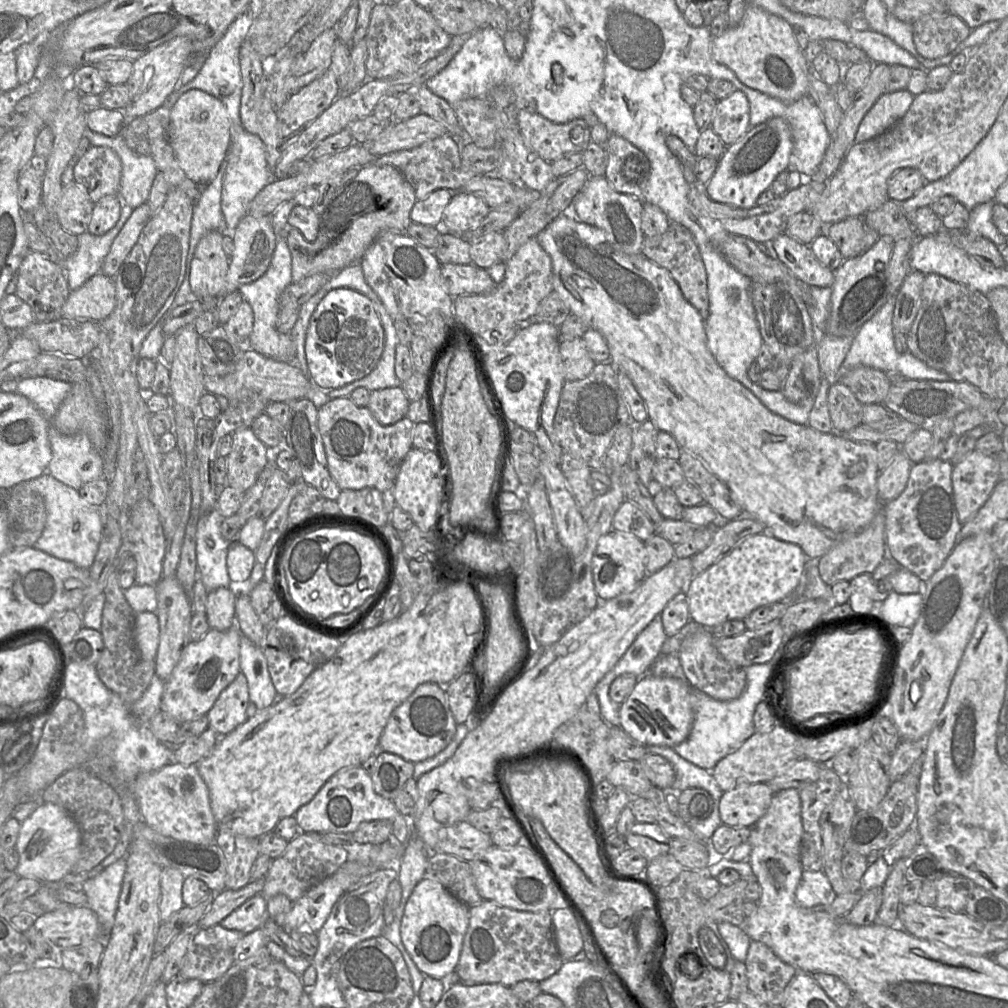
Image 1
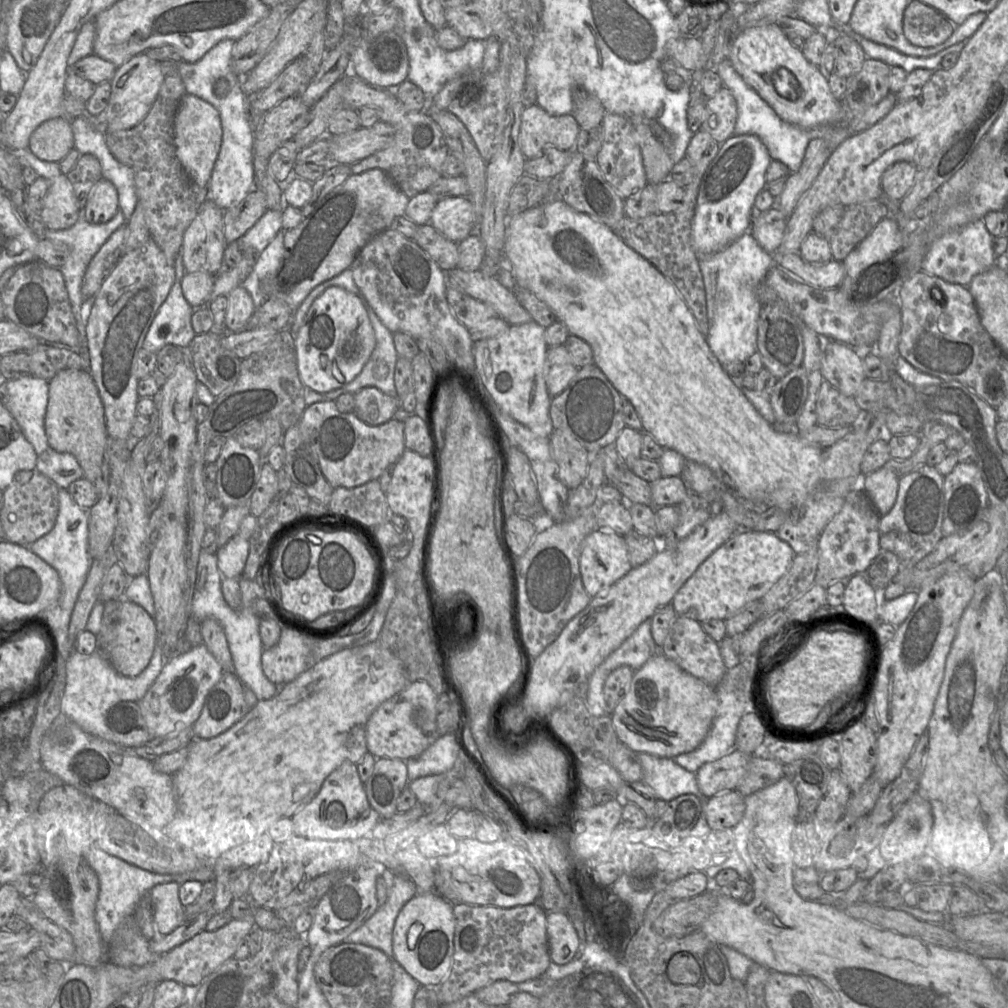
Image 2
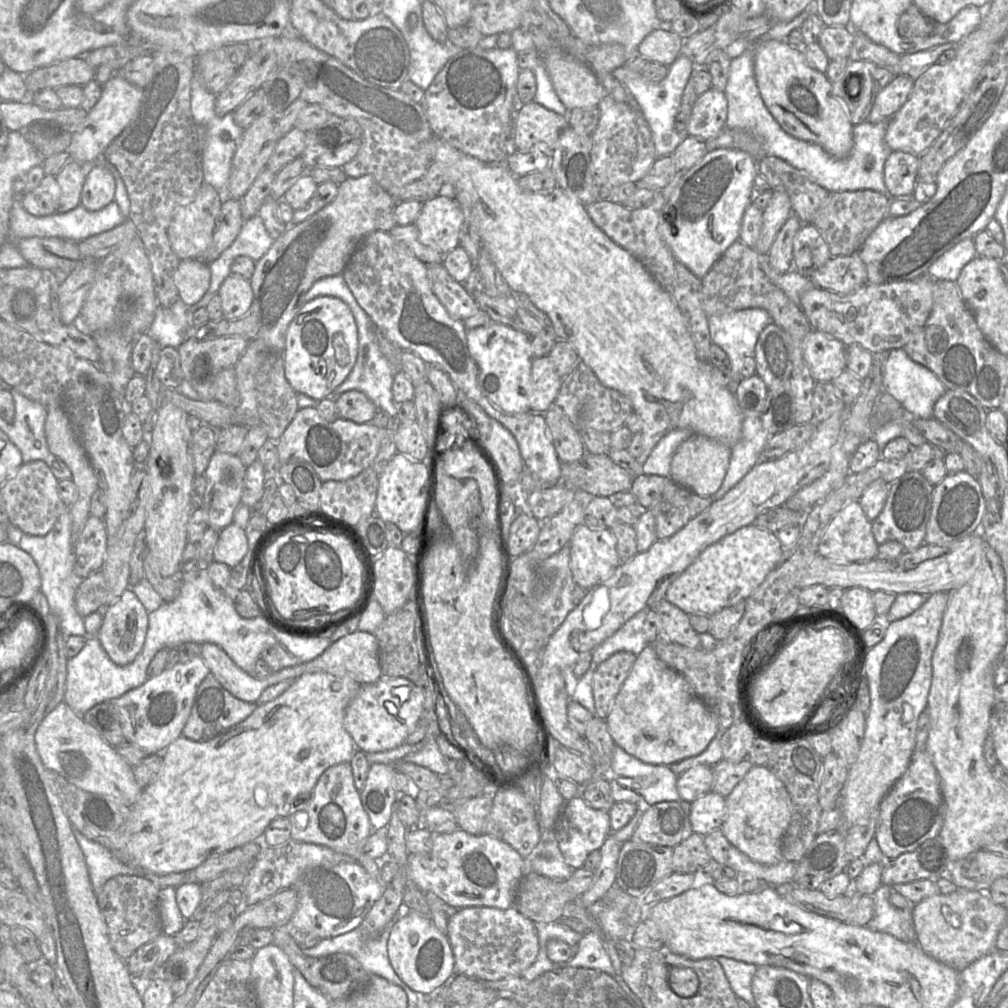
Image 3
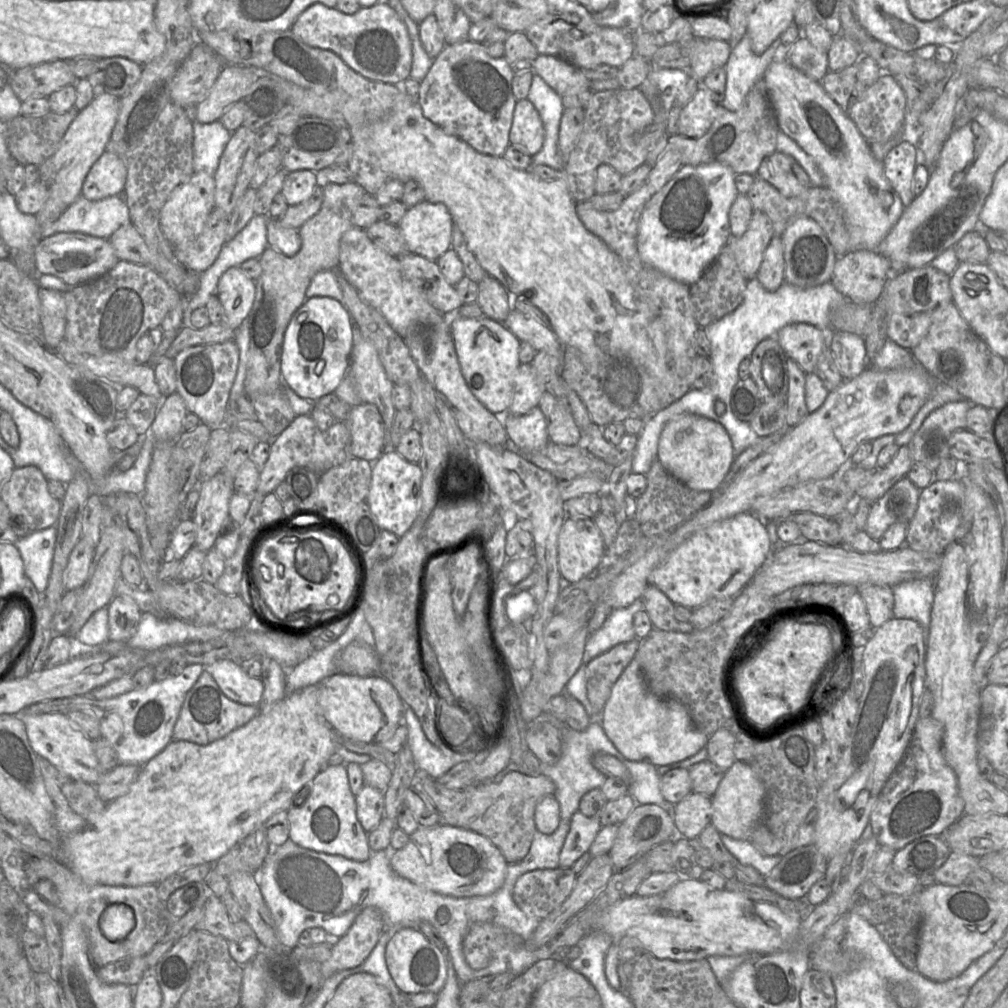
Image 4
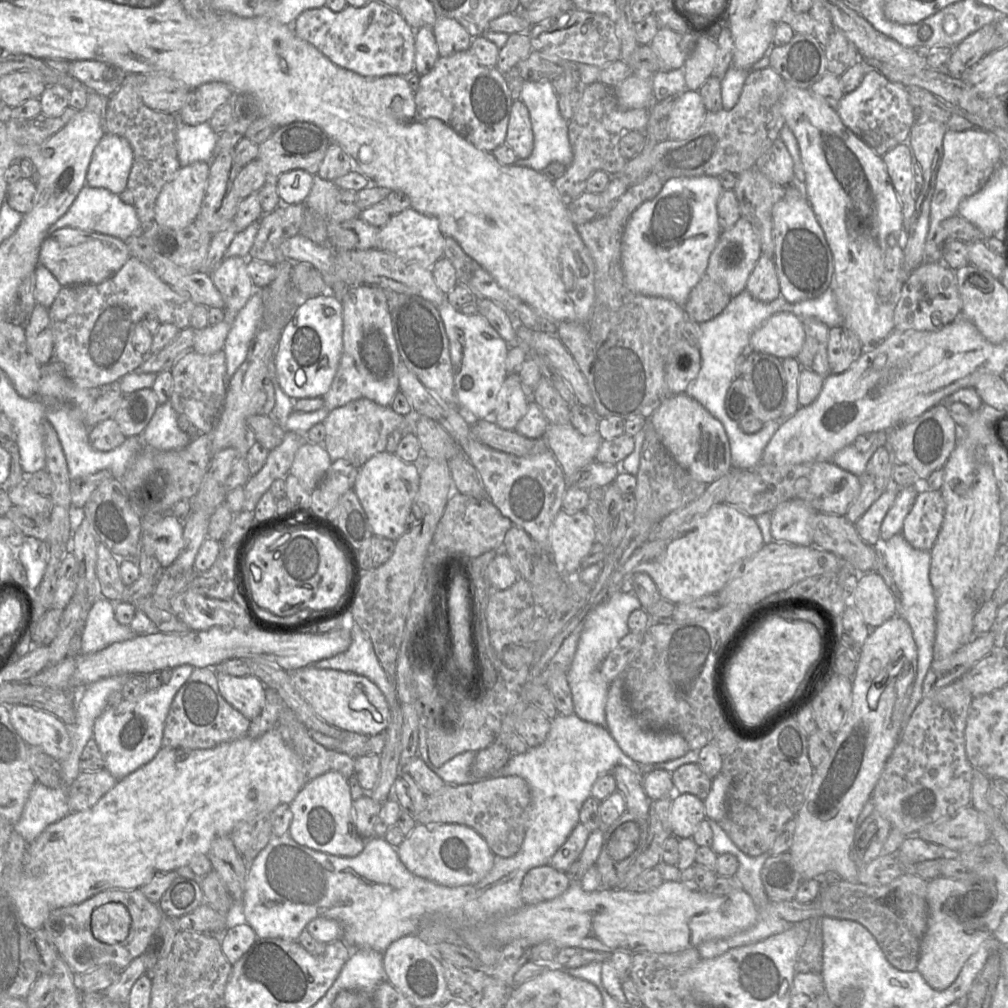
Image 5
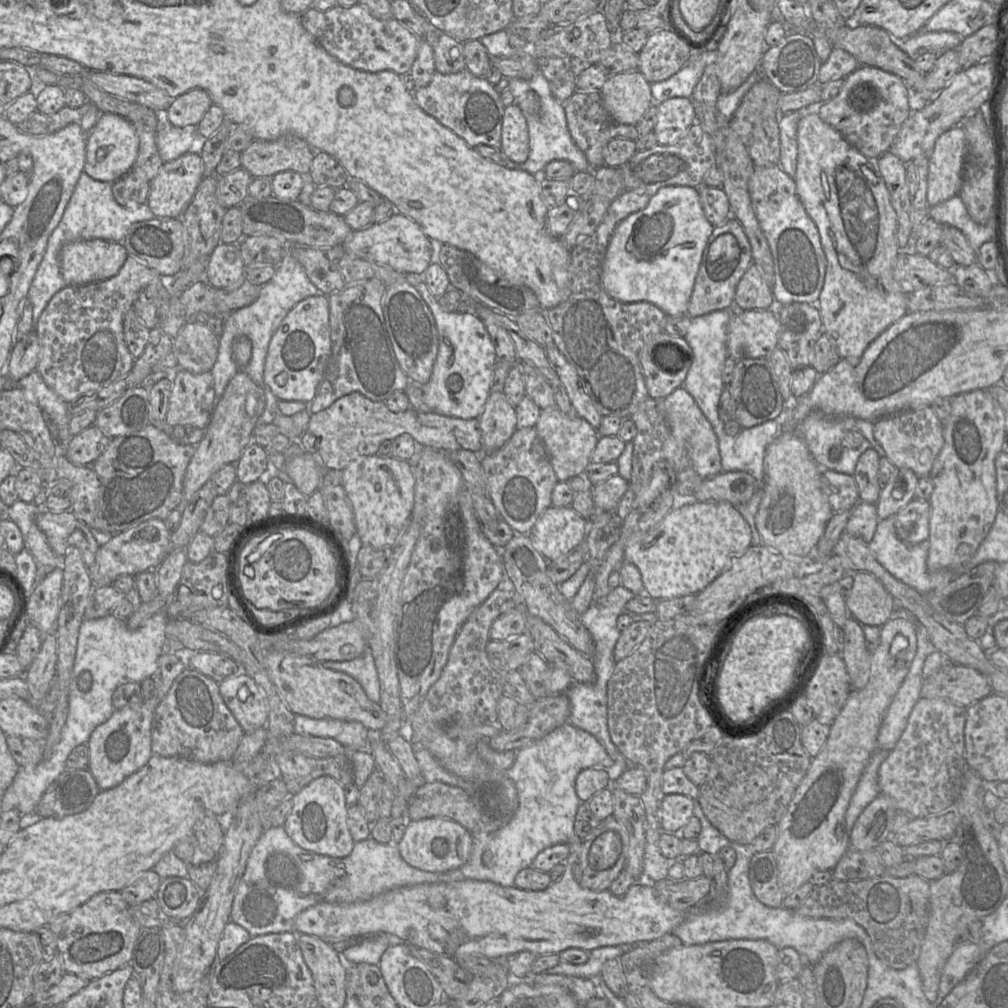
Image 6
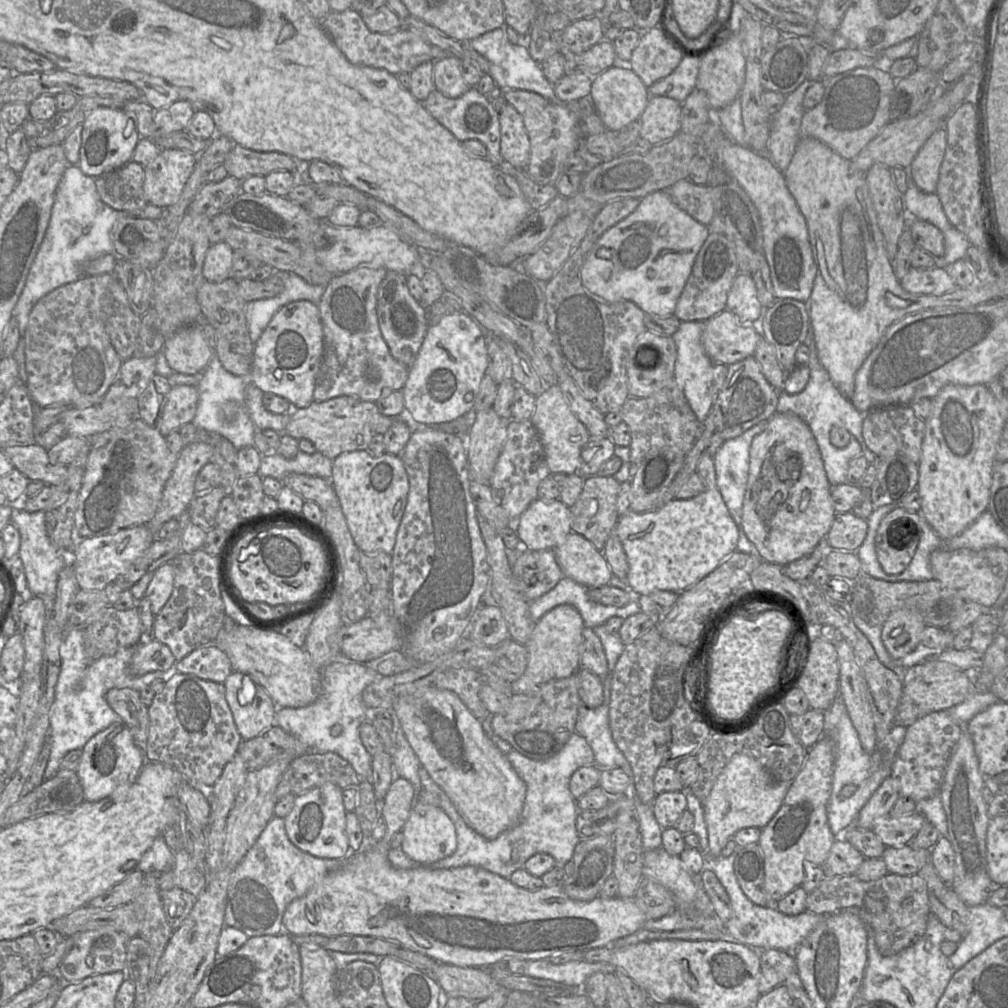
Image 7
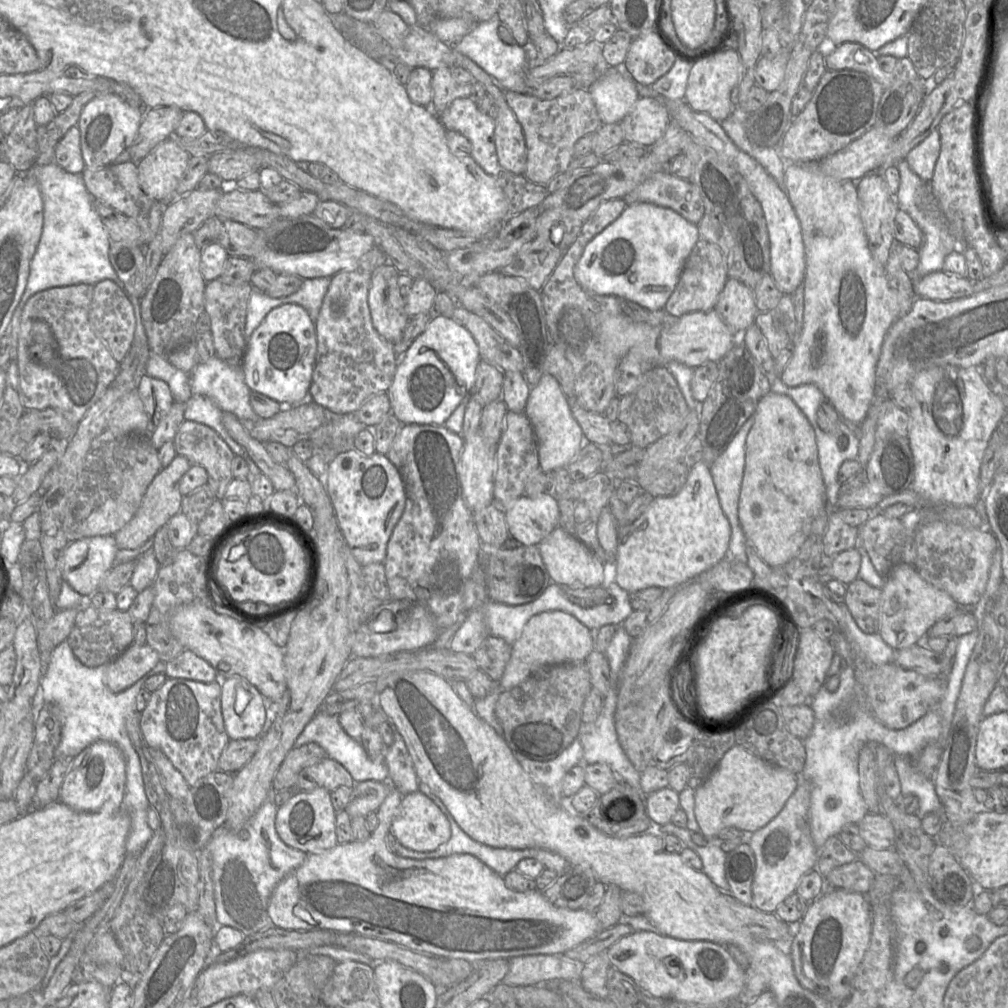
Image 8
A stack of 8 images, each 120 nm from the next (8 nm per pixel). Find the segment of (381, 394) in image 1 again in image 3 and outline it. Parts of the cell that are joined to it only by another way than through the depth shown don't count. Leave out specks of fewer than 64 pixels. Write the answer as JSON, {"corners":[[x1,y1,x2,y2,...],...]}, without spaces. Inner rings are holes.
{"corners":[[358,390,347,391,334,400,340,417,357,424,369,423,378,412,376,405]]}

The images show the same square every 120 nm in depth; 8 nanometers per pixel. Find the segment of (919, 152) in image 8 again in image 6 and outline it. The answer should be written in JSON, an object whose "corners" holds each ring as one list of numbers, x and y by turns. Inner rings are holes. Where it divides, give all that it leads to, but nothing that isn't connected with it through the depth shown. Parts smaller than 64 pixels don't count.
{"corners":[[954,126,935,141,929,157,927,203,936,206,960,192,966,138,961,126]]}

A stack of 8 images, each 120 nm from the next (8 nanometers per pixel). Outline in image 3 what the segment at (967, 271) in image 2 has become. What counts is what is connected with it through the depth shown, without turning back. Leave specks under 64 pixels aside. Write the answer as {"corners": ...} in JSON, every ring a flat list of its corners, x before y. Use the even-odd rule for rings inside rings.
{"corners":[[967,238,940,256,927,269,927,275,932,279,956,282,963,267,977,256,973,238]]}

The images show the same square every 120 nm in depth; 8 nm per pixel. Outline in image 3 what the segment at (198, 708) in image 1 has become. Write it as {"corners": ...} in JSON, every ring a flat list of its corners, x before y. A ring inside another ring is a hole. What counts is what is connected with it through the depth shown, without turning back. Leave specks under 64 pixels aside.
{"corners":[[196,656,186,663,177,663,161,674,126,692,121,697,109,701,117,708,123,734,127,742,142,748,147,755,159,754,182,735,182,730,190,716,198,686,210,673,201,657]]}

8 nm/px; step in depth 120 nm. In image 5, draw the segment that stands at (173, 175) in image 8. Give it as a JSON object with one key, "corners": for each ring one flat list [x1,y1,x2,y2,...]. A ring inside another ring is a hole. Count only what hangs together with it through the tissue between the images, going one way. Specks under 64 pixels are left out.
{"corners":[[197,161,180,167,162,187,155,203,155,224,183,229,200,211,210,173,210,162]]}

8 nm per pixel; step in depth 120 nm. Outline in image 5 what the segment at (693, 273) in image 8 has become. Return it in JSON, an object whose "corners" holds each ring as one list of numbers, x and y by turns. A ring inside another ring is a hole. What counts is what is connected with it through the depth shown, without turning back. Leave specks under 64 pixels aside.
{"corners":[[741,217,732,228,721,231,709,257,706,275,720,281,726,292,733,298,745,290,749,275,761,255,759,236,751,223]]}

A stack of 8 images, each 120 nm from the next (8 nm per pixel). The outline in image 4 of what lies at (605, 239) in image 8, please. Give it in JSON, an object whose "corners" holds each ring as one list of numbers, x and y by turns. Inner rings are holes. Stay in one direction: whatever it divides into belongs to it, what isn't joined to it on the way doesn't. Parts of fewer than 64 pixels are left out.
{"corners":[[718,162,683,165,644,207,636,240,642,262,689,286,697,282,732,238,728,214,738,195,735,175]]}

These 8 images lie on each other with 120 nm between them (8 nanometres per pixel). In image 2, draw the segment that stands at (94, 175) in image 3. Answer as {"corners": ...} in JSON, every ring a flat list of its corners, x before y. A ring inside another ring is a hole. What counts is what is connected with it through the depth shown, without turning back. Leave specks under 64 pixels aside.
{"corners":[[102,178,91,190,83,208,83,217,89,223,101,224,111,220,119,209,116,187]]}

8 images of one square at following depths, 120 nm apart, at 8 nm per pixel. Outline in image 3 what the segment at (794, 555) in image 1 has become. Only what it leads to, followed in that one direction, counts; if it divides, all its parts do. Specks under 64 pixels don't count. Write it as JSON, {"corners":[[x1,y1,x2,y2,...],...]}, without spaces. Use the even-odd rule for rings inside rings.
{"corners":[[753,523,743,526,704,549,669,585,665,599,687,615,711,616,749,597,780,562,782,554,776,533]]}

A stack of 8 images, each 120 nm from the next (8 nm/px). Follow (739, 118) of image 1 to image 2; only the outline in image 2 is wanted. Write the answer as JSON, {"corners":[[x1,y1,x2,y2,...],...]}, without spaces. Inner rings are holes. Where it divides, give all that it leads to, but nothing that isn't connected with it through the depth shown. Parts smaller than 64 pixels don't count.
{"corners":[[723,87,715,96,706,100,705,120,699,131,707,132,722,144,733,136,737,121,737,104,731,91]]}

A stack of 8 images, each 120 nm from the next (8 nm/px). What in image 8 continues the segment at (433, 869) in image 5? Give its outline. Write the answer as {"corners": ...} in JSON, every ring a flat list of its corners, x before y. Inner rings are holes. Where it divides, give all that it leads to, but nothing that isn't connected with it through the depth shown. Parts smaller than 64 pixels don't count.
{"corners":[[420,790,403,795,400,812,393,820,390,833,408,849,428,852,436,850,451,837,450,823,439,807]]}

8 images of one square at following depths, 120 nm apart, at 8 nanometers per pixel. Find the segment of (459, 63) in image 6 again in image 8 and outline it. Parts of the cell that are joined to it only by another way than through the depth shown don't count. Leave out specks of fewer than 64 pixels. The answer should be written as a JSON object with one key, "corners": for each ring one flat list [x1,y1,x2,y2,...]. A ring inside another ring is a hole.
{"corners":[[451,67,432,71,432,103,430,109,439,115,455,99,467,98,472,93,473,83,459,84,451,75]]}

